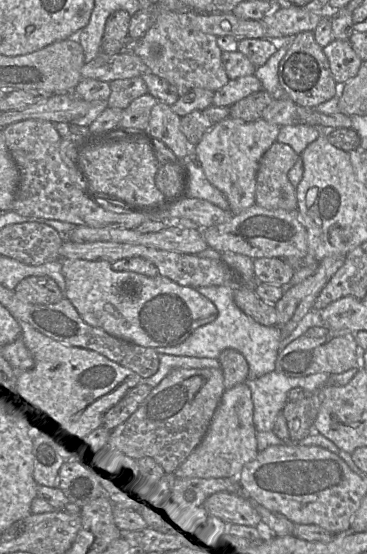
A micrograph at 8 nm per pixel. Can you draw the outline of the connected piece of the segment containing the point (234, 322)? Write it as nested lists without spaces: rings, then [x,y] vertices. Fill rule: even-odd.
[[[207,286],[195,288],[216,307],[218,315],[208,324],[198,327],[181,344],[173,347],[157,347],[158,354],[218,359],[225,349],[241,353],[248,364],[248,378],[256,379],[274,371],[276,358],[281,350],[281,332],[277,326],[264,326],[242,312],[234,302],[234,289],[228,286]]]

